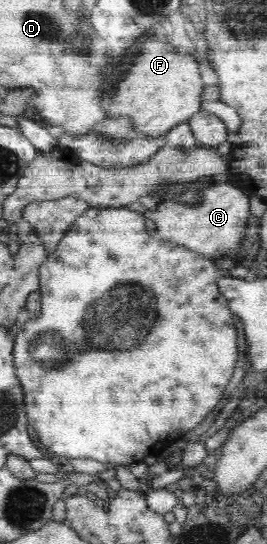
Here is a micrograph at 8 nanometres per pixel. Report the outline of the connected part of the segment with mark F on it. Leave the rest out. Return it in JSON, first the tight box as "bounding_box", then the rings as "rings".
{"bounding_box":[108,37,204,137],"rings":[[[149,37],[141,45],[141,53],[109,99],[108,116],[131,117],[136,133],[143,137],[165,136],[173,126],[189,121],[201,110],[201,94],[204,91],[199,65],[191,57],[180,55],[173,46]]]}

